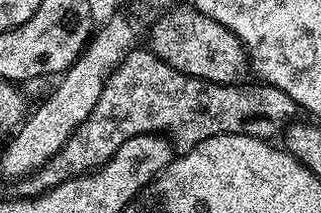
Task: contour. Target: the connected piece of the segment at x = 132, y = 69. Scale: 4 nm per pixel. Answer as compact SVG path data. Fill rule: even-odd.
M141 51L130 52L120 66L105 77L103 92L99 94L99 102L95 102L95 110L91 110L75 134L67 138L65 145L42 168L16 181L18 197L42 196L71 178L94 172L113 157L123 142L148 132L167 134L174 149L183 153L219 134L243 134L272 141L298 119L297 104L290 96L283 94L283 90L272 88L264 82L207 82L167 66L167 62L153 55L152 51Z

